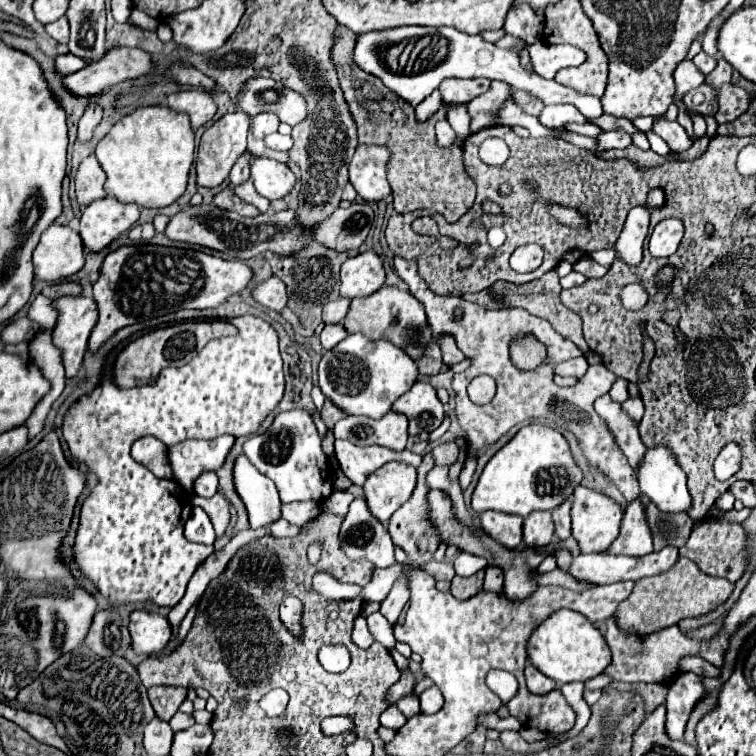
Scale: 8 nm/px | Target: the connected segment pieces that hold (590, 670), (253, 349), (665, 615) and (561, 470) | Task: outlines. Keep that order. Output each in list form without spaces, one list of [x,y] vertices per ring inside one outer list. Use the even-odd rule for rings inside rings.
[[[557,610],[553,612],[539,628],[533,630],[527,654],[531,664],[541,670],[545,676],[549,676],[555,682],[585,682],[593,676],[603,674],[603,670],[611,664],[611,652],[601,636],[601,632],[589,622],[583,614],[577,614],[575,610]]]
[[[237,316],[229,322],[239,328],[239,332],[235,336],[211,340],[187,366],[165,368],[155,384],[135,388],[119,388],[111,378],[107,378],[91,396],[73,404],[63,420],[61,432],[71,454],[93,468],[93,474],[99,476],[99,484],[85,498],[81,508],[81,522],[75,540],[77,564],[81,572],[95,582],[99,592],[109,598],[111,606],[147,600],[159,606],[175,606],[183,598],[197,566],[213,552],[213,546],[195,544],[183,536],[185,520],[191,514],[185,512],[185,492],[181,492],[173,480],[157,478],[143,464],[137,464],[129,454],[133,440],[151,434],[169,446],[187,438],[213,440],[221,434],[253,434],[283,396],[285,378],[277,332],[257,316]]]
[[[679,558],[669,572],[641,578],[635,582],[635,588],[627,600],[619,604],[613,618],[623,632],[633,632],[635,636],[649,636],[661,628],[677,626],[683,618],[697,618],[713,612],[721,606],[733,592],[733,584],[725,578],[713,578],[703,574],[691,560]]]
[[[543,424],[523,426],[485,466],[475,492],[473,510],[497,510],[505,514],[527,516],[535,510],[553,510],[561,500],[567,500],[581,484],[583,472],[573,460],[565,436]],[[547,490],[547,492],[545,492]]]

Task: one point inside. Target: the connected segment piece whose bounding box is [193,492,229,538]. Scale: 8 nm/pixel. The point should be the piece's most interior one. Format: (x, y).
(216, 507)

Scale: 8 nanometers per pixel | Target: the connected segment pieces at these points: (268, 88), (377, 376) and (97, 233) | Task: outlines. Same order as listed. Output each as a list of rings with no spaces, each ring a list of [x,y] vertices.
[[[273,78],[249,80],[241,92],[237,110],[243,110],[249,116],[273,112],[289,126],[295,126],[307,118],[305,98]]]
[[[349,334],[341,344],[327,350],[319,362],[319,388],[345,414],[381,418],[391,410],[393,400],[403,396],[417,380],[417,364],[387,340],[369,340]]]
[[[107,196],[85,206],[81,216],[81,238],[87,250],[99,252],[111,244],[121,232],[139,220],[137,204],[121,204]]]

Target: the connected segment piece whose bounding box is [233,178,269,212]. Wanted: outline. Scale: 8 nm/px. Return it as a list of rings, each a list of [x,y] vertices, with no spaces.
[[[249,178],[249,180],[245,180],[245,184],[235,186],[235,188],[233,188],[233,194],[235,194],[235,196],[239,196],[241,200],[245,200],[247,204],[253,204],[259,212],[267,212],[267,208],[269,208],[269,200],[267,200],[267,198],[263,198],[263,196],[255,190],[255,186],[253,186],[253,180],[251,180],[251,178]]]

